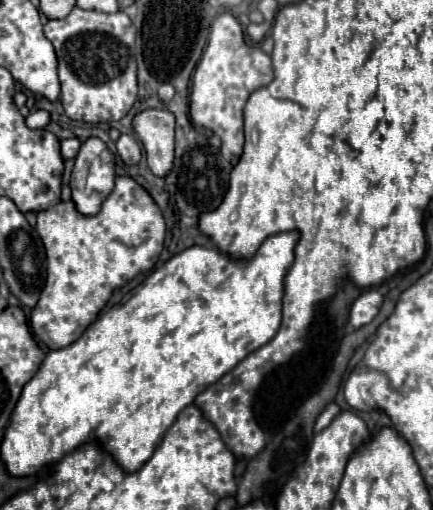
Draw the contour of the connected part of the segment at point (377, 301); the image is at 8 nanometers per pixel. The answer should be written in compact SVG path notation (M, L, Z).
M376 289L364 291L364 293L354 301L354 305L352 305L352 309L350 309L350 325L352 325L354 329L358 329L358 327L362 327L362 325L368 325L368 323L376 317L382 301L384 301L384 295L378 293Z

